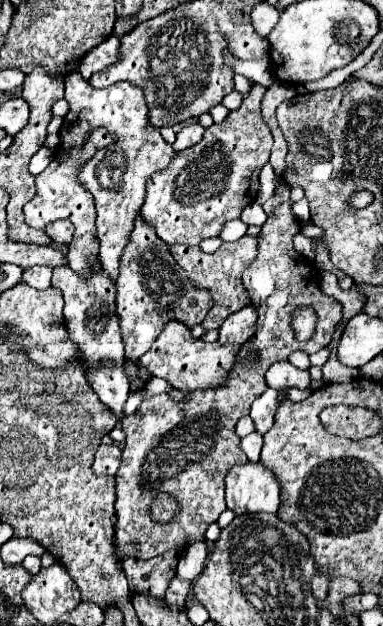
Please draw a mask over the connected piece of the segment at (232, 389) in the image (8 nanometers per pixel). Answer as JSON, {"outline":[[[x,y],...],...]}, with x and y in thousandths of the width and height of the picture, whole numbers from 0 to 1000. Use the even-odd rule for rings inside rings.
{"outline":[[[742,323],[721,332],[715,348],[700,348],[674,374],[674,412],[632,438],[637,460],[674,498],[668,534],[632,550],[616,581],[601,588],[580,620],[533,620],[475,626],[480,639],[449,642],[439,626],[381,636],[350,661],[329,668],[319,687],[329,709],[319,722],[319,741],[303,754],[303,888],[350,888],[355,895],[392,895],[433,875],[486,875],[527,866],[538,840],[590,815],[585,760],[621,741],[642,738],[642,725],[627,716],[627,700],[611,687],[621,668],[653,661],[658,642],[700,620],[689,594],[731,575],[752,575],[757,565],[789,559],[820,565],[841,559],[872,534],[872,521],[893,508],[893,486],[851,473],[836,463],[836,435],[820,419],[768,399],[762,380],[783,371],[783,358],[757,335],[762,323]],[[825,444],[825,470],[809,470],[815,447]],[[747,476],[762,486],[742,482]],[[778,489],[815,489],[830,502],[825,530],[809,546],[773,546],[757,524],[757,498]],[[418,789],[444,789],[465,802],[465,821],[444,834],[407,834],[397,824],[397,802]]]}

